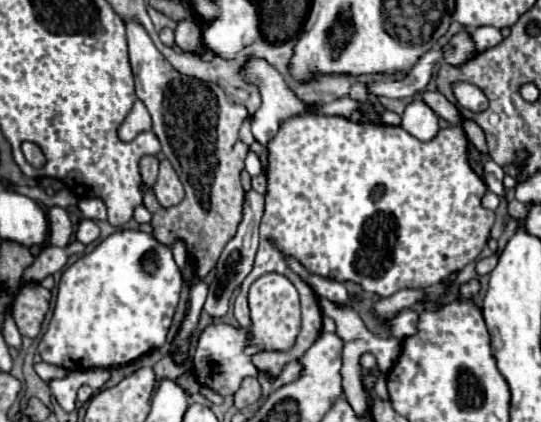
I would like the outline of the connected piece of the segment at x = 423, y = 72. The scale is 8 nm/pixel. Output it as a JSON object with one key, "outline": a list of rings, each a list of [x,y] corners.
{"outline":[[[433,49],[433,51],[425,53],[407,75],[401,75],[399,79],[391,79],[389,83],[369,85],[369,91],[375,93],[377,97],[395,97],[395,99],[417,97],[419,93],[425,91],[425,87],[431,79],[433,65],[437,61],[441,61],[441,49]]]}

